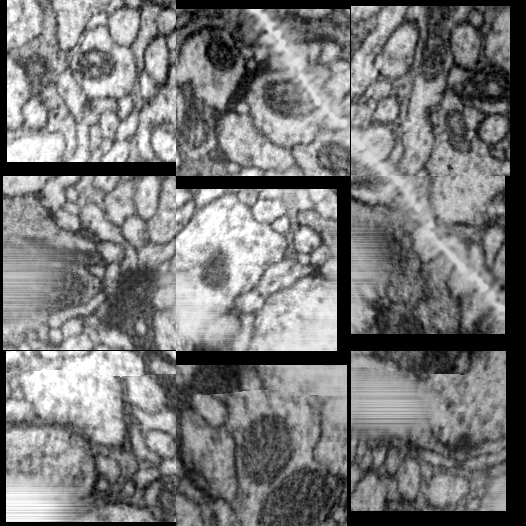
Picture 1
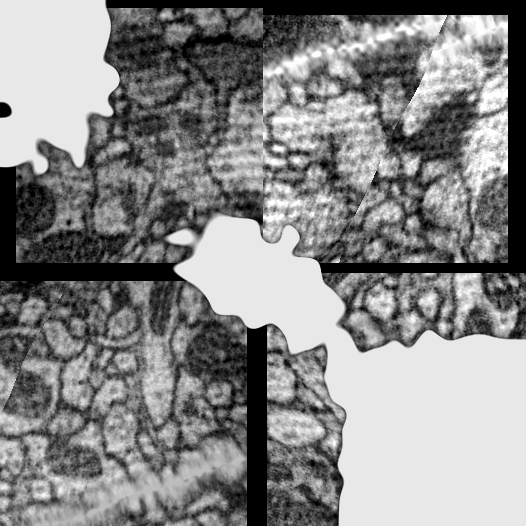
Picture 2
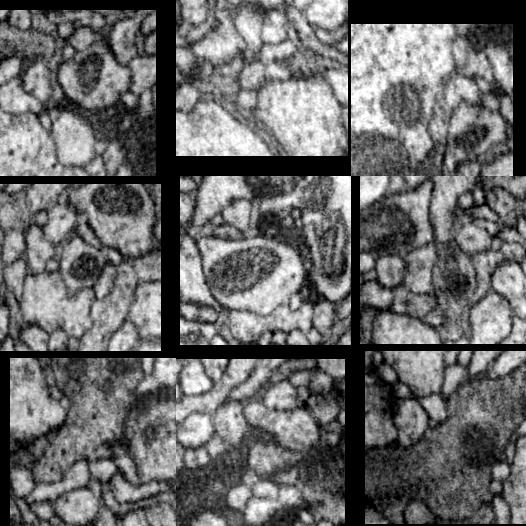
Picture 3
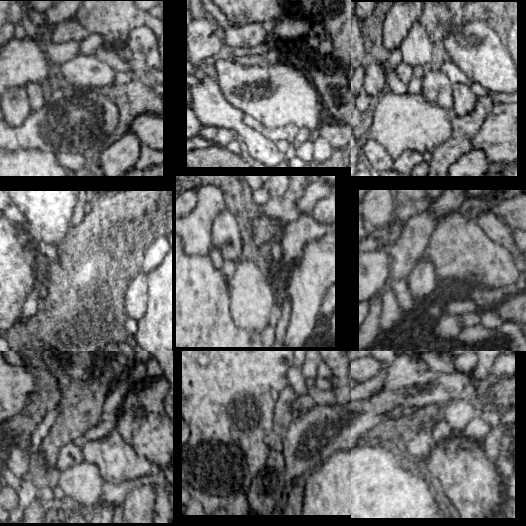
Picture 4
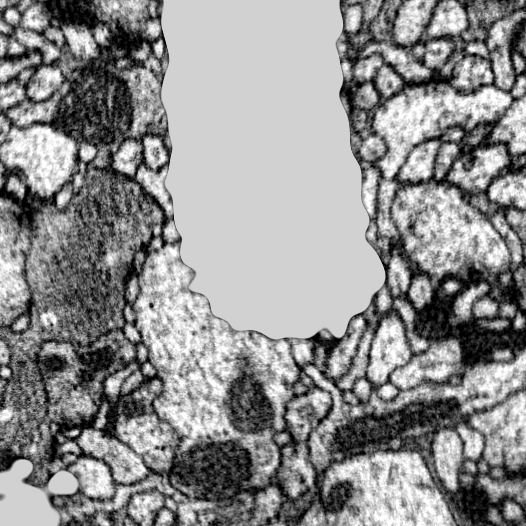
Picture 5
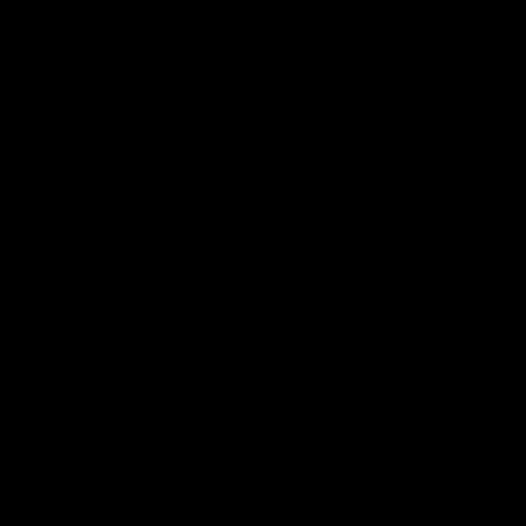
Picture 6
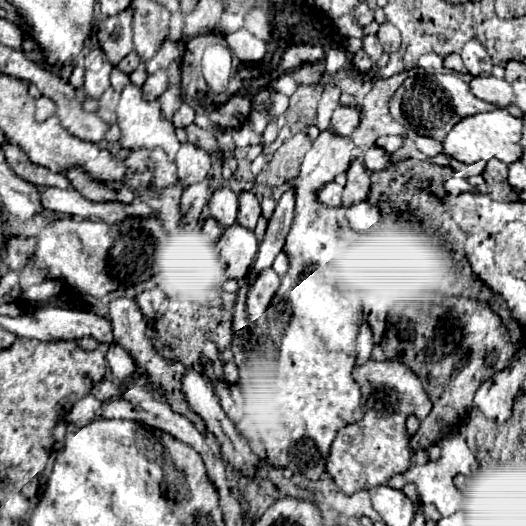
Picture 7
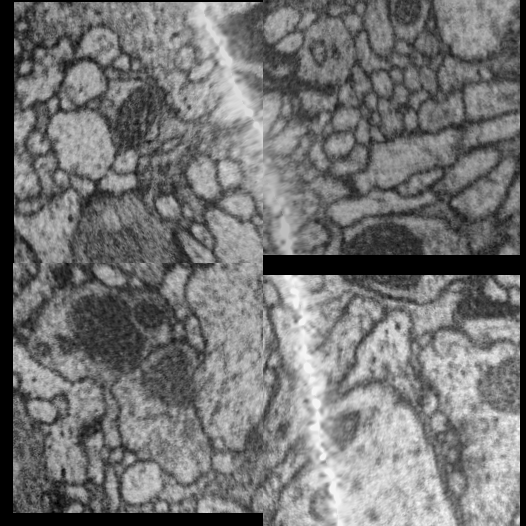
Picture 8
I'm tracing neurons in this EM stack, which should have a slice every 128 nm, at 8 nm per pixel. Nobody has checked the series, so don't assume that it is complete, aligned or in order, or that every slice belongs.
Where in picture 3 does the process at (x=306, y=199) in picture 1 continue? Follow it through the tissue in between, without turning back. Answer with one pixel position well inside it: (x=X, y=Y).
(x=20, y=17)

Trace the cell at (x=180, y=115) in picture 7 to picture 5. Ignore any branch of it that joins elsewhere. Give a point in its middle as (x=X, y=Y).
(x=372, y=149)

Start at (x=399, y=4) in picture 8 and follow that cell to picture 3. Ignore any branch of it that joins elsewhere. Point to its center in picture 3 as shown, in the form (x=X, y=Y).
(x=39, y=251)

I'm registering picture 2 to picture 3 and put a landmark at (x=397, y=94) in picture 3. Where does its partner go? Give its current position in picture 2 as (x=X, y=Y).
(x=37, y=198)

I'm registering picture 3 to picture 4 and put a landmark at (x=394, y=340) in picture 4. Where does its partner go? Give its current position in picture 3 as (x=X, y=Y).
(x=206, y=507)

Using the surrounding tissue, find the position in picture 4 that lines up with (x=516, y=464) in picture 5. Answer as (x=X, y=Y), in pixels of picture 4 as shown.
(x=502, y=427)

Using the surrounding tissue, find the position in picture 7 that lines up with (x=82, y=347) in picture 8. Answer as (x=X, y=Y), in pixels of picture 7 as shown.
(x=463, y=347)

